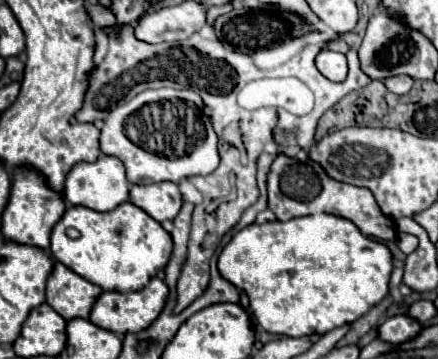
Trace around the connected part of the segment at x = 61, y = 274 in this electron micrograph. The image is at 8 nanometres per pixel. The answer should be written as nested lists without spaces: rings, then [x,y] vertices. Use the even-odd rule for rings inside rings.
[[[55,261],[55,269],[47,281],[47,303],[67,321],[75,317],[87,319],[101,291],[99,285]]]

